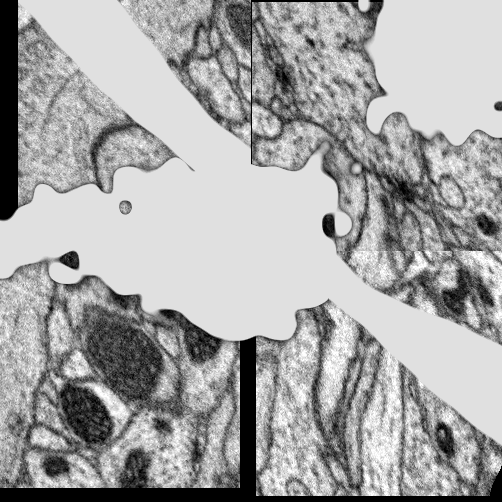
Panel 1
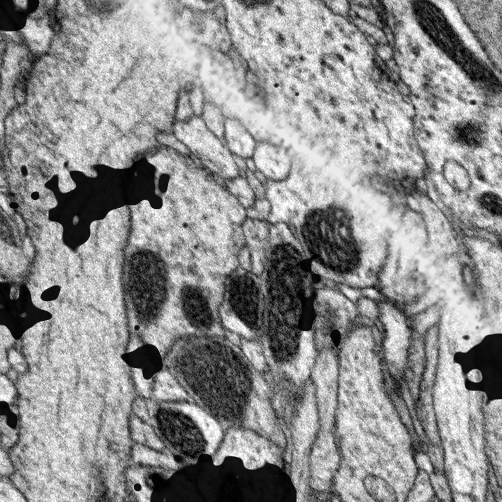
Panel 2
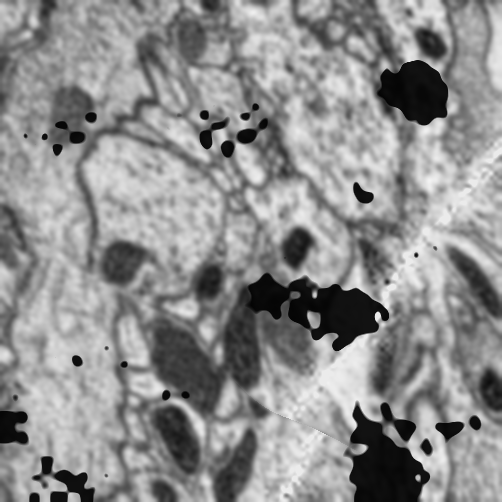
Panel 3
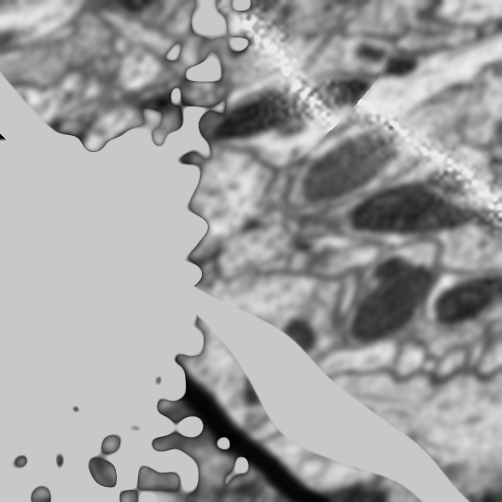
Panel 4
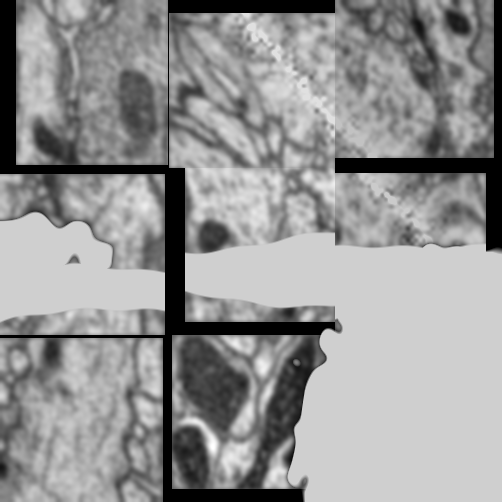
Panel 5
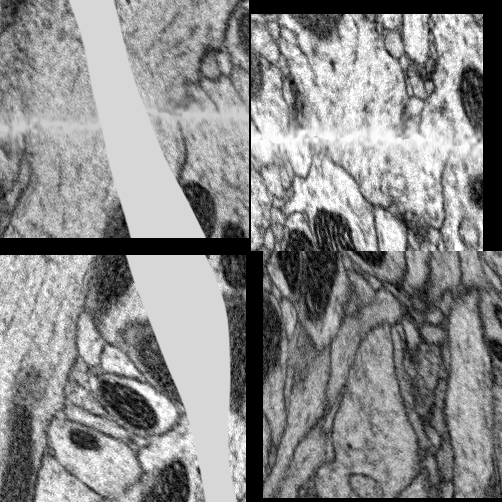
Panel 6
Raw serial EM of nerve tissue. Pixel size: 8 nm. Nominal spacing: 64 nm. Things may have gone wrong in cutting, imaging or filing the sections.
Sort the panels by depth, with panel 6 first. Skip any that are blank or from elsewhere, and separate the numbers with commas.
6, 2, 1, 3, 5, 4

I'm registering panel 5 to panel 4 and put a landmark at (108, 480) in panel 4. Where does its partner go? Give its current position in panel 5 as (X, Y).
(98, 30)

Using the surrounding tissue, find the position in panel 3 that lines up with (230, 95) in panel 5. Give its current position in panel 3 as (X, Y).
(182, 100)

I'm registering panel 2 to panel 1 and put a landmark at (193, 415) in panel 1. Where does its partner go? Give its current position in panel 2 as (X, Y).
(283, 433)

